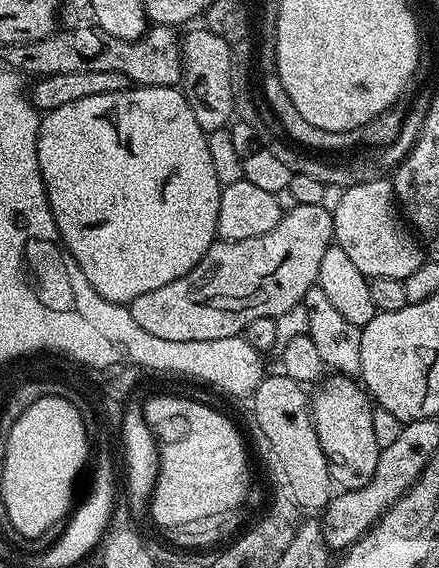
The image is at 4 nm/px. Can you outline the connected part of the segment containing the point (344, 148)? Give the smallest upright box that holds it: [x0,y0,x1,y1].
[263,70,408,152]

